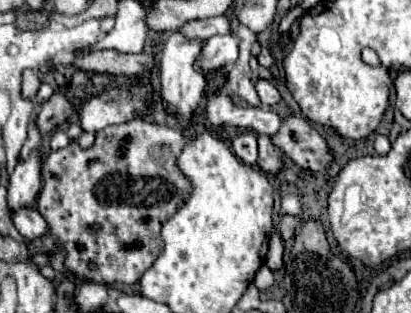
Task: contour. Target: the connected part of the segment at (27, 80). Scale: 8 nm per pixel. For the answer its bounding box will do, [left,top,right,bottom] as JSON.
[21,69,41,99]

